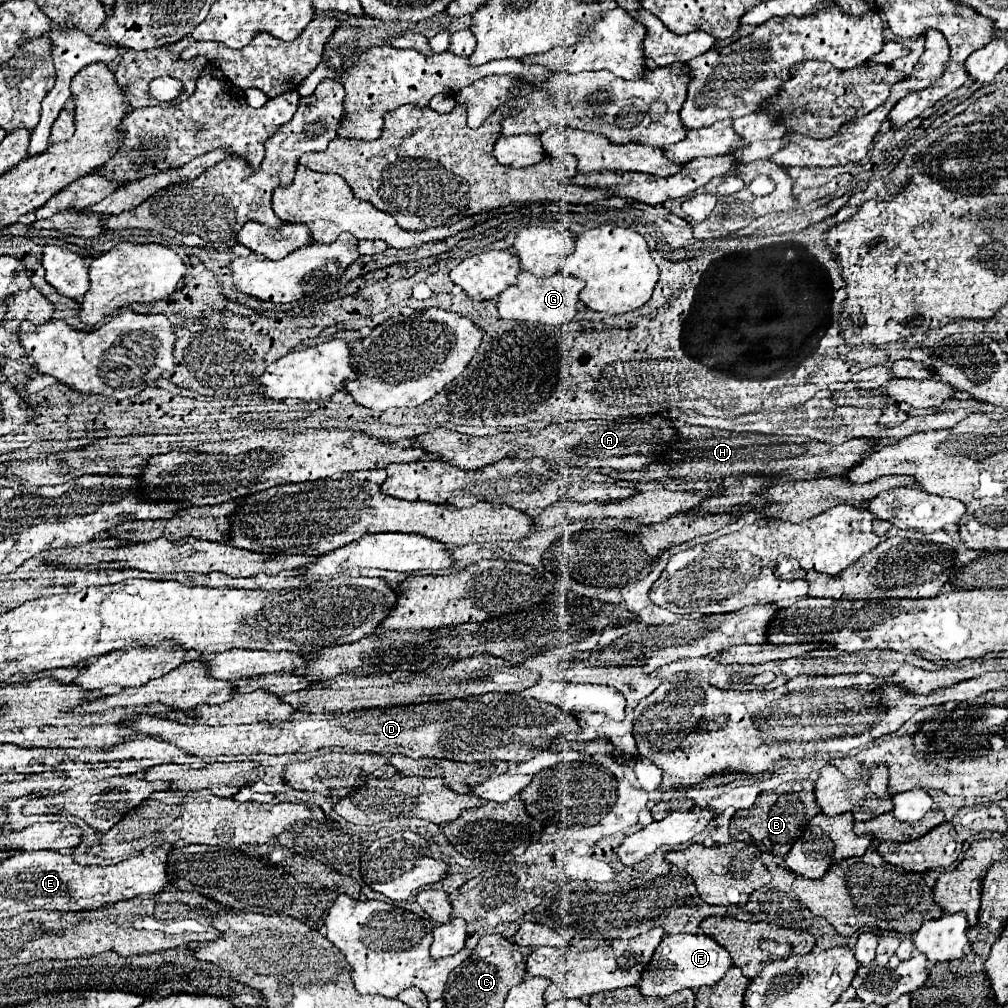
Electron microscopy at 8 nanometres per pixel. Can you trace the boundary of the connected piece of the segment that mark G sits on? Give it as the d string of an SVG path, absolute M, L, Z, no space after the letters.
M519 272L517 284L505 288L497 298L499 316L505 320L523 320L523 322L539 322L539 324L565 324L571 322L577 314L579 292L585 286L583 280L569 274L553 274L551 278L537 278L531 272Z

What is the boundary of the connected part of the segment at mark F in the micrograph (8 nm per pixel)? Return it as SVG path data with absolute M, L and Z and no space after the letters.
M669 934L661 940L661 946L655 950L645 974L641 974L639 990L645 996L669 996L683 988L701 988L711 986L723 978L731 968L729 952L705 934Z

